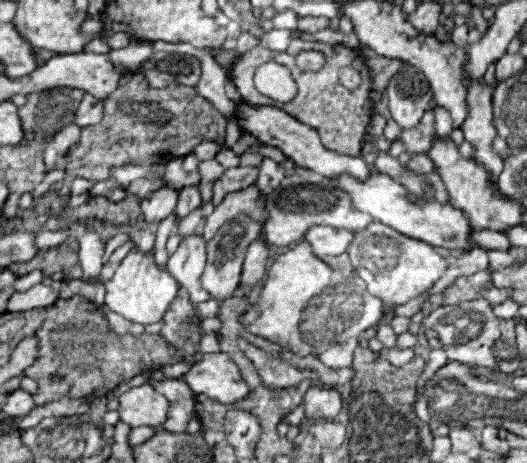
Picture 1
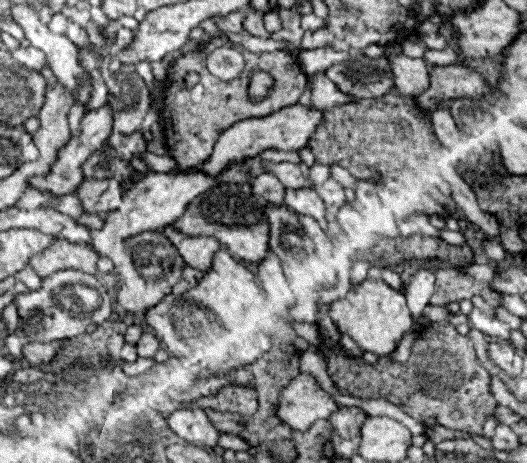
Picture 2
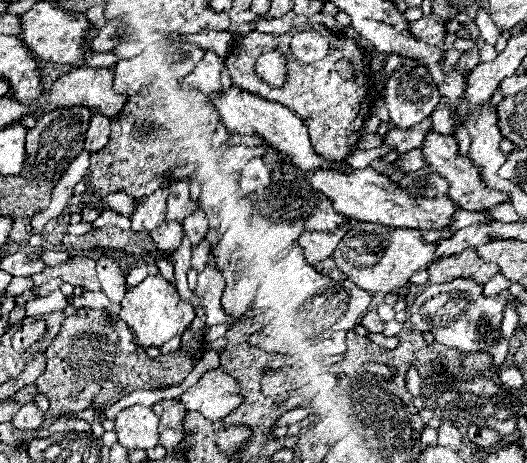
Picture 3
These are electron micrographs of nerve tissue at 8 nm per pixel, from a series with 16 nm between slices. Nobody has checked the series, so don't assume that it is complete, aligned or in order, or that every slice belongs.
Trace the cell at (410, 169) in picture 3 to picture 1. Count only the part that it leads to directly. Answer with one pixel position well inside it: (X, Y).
(419, 164)

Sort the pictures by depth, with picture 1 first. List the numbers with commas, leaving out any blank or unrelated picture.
1, 3, 2

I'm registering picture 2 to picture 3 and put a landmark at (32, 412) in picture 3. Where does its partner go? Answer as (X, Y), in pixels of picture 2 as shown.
(500, 434)

